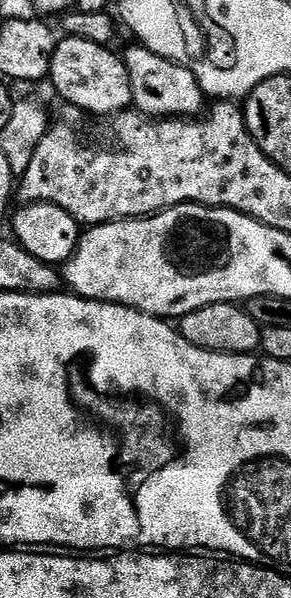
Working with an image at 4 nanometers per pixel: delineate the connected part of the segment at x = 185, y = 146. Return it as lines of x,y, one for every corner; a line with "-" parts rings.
217,100
214,105
200,118
146,118
133,110
119,112
106,123
107,127
98,128
95,140
88,144
77,137
77,129
85,114
73,105
61,104
57,110
57,122
48,127
30,166
19,178
20,199
27,204
40,202
59,206
74,216
81,226
151,216
177,204
203,204
206,208
230,208
245,213
252,202
253,208
257,208
257,200
261,200
261,204
269,200
269,196
265,196
269,180
261,176
261,188
257,188
260,150
249,139
242,105
233,100

